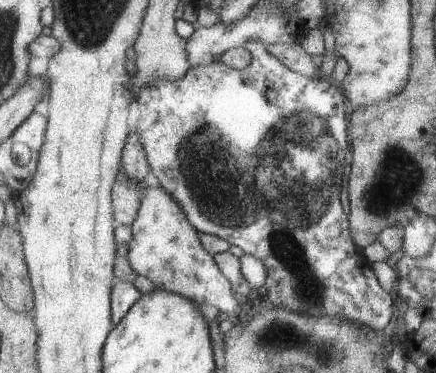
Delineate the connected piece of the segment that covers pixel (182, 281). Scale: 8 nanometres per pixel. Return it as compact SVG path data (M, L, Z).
M162 185L148 187L145 191L137 219L132 225L134 236L128 243L130 247L128 256L133 269L139 276L145 276L155 283L157 289L187 296L200 306L213 305L236 320L240 316L242 305L237 303L232 283L217 265L214 255L211 255L202 244L201 232L193 227L180 203L175 201L175 198Z

